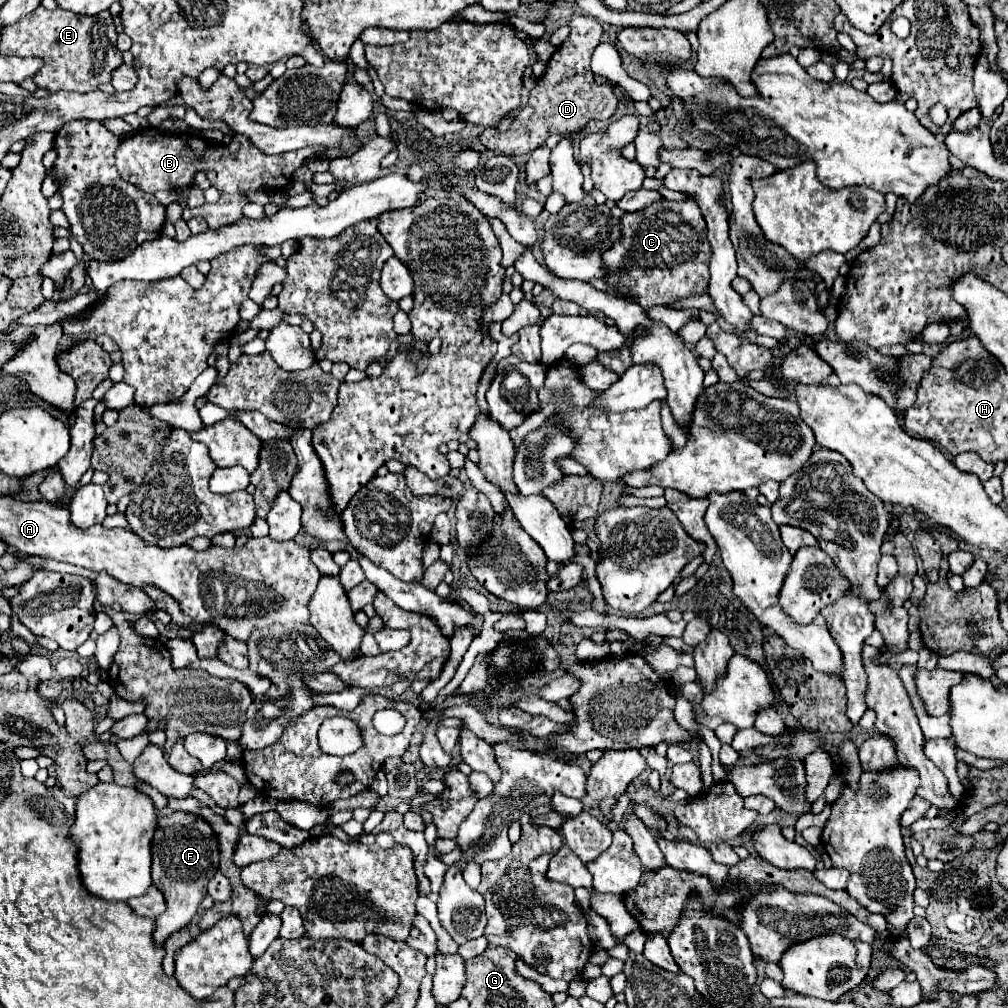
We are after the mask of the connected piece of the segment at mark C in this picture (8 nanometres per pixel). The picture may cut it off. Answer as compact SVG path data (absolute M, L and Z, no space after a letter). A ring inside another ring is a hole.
M663 200L659 202L659 206L647 206L647 210L641 210L639 214L625 214L621 218L621 226L623 226L623 238L619 240L619 246L613 246L611 250L607 250L607 254L603 254L603 260L607 262L605 282L609 286L617 288L623 294L635 296L643 308L655 304L663 306L675 298L699 296L707 290L711 246L707 242L707 228L703 222L703 214L693 200L689 202Z

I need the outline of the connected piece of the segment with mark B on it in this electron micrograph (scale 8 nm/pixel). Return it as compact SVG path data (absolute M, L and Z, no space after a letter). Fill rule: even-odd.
M145 128L123 138L115 156L121 178L151 194L159 190L188 188L193 184L197 171L207 172L209 182L221 192L221 198L211 206L195 208L195 212L185 214L183 220L203 216L211 230L219 230L221 226L235 224L243 218L241 210L245 204L249 204L249 198L245 196L247 190L285 188L291 182L293 172L305 162L305 158L313 158L317 154L315 150L295 150L279 156L267 156L259 148L255 148L255 144L243 134L235 134L229 145L212 145L187 134L177 136L161 132L157 128Z

